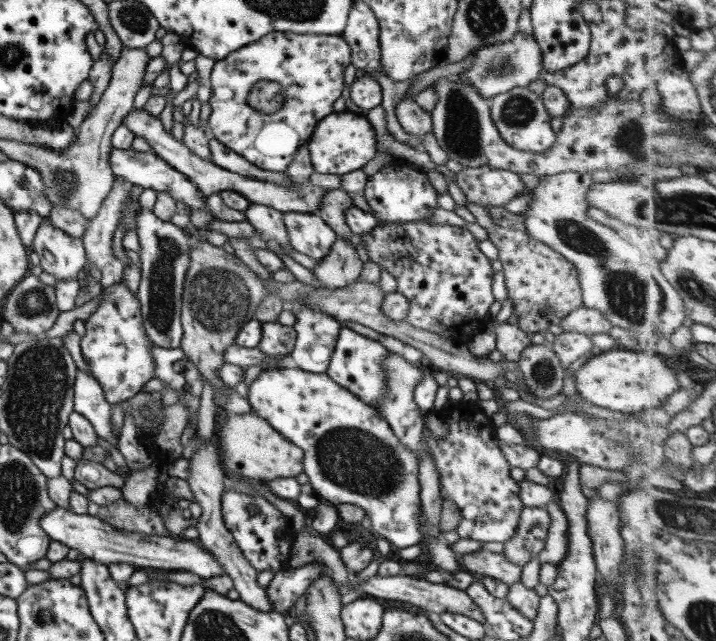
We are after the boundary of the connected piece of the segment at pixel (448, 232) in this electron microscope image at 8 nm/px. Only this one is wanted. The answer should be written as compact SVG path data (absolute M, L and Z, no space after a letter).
M426 220L395 224L378 222L372 232L362 234L355 242L364 245L370 261L380 264L382 270L387 270L396 279L396 291L402 293L410 303L408 314L404 318L406 323L462 344L491 320L490 306L495 301L492 293L494 271L490 259L478 246L479 240L465 226L430 223Z

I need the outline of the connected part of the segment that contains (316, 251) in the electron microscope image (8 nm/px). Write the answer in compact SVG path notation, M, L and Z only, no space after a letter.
M285 212L283 222L292 247L320 262L330 252L337 235L321 214Z

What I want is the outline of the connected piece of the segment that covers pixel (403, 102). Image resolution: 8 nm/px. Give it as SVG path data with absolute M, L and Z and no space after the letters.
M403 97L398 102L396 118L406 132L420 138L434 132L434 128L432 128L432 114L424 111L412 97Z

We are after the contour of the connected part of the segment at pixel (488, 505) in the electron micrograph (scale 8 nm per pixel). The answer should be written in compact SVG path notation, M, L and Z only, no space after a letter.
M460 400L457 404L447 404L438 413L447 425L447 434L439 440L428 432L427 446L439 475L440 496L443 500L452 500L460 508L463 519L455 530L461 539L482 543L510 541L516 535L516 528L525 506L520 500L519 482L510 476L512 467L506 461L499 444L495 442L497 427L493 420L482 412L478 401L475 404L468 404Z

